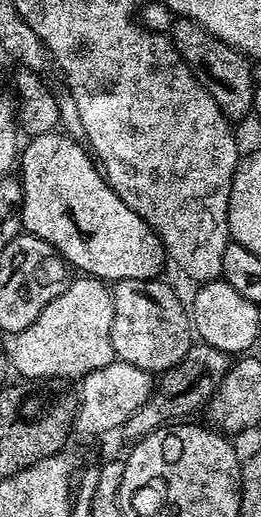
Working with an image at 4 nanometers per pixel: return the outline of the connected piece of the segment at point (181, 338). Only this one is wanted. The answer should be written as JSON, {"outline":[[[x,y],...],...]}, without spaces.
{"outline":[[[126,279],[111,286],[114,303],[112,346],[117,358],[153,375],[174,367],[194,343],[189,310],[164,279]]]}

